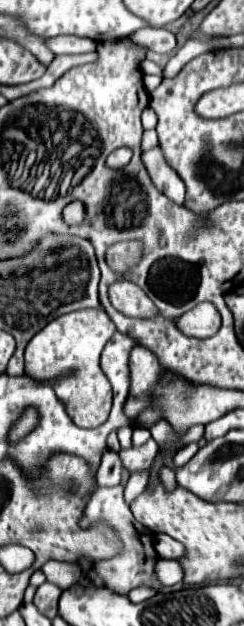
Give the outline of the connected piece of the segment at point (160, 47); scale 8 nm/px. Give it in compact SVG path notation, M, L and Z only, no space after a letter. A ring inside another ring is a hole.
M162 28L140 29L131 36L131 39L156 53L170 53L177 45L176 36Z

